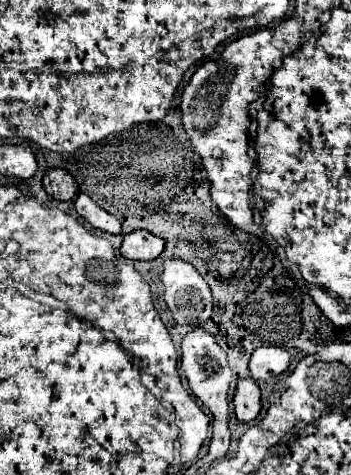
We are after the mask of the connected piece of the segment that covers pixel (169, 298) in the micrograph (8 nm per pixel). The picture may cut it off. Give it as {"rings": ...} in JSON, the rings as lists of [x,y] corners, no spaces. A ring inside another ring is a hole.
{"rings":[[[166,259],[162,271],[164,301],[178,325],[200,325],[210,319],[212,293],[200,273],[182,259]]]}

